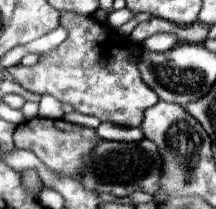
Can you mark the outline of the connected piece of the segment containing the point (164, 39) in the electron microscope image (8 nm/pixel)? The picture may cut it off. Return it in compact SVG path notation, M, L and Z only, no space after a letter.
M154 34L148 40L144 40L142 46L150 48L150 50L156 50L156 52L166 52L172 46L176 46L176 42L178 42L178 38L174 34Z

